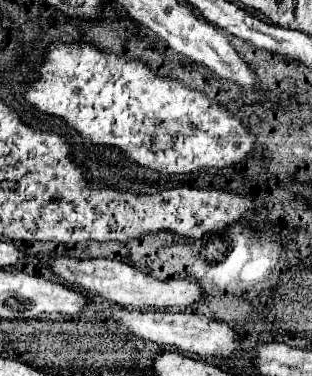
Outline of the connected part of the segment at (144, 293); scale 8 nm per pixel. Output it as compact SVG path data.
M54 256L54 274L58 274L66 284L78 286L90 294L102 296L108 302L130 306L130 308L152 308L152 310L168 310L168 308L190 308L192 304L204 298L204 290L198 282L192 280L156 280L154 276L142 274L140 270L118 262L118 260L72 260L66 256Z

